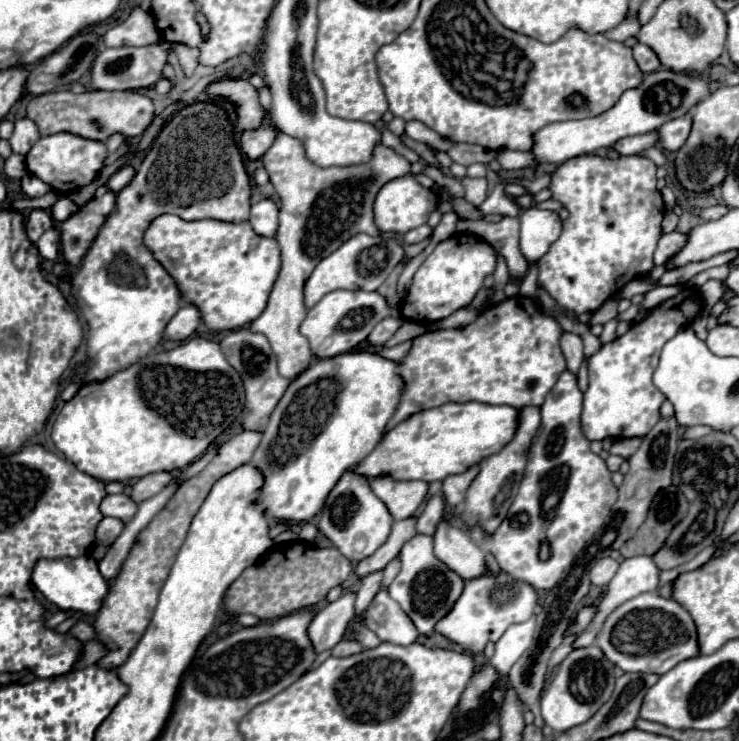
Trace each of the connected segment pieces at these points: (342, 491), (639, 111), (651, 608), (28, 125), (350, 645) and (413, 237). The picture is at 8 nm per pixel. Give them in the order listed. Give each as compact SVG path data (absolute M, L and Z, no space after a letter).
M355 470L343 472L335 488L329 492L325 500L325 508L321 510L319 530L337 546L337 550L349 560L363 560L371 556L389 536L391 532L391 514L387 506L371 492L369 480L359 476Z
M667 68L655 70L643 76L643 84L639 88L629 88L627 92L623 92L623 96L607 112L601 112L599 116L593 118L555 122L541 128L535 134L535 146L531 152L535 154L537 162L563 164L569 158L609 148L619 138L657 130L667 120L675 120L679 116L689 114L693 106L697 106L703 98L709 96L709 92L711 92L709 84L701 74L673 72Z
M657 592L635 596L615 608L607 616L595 644L623 672L665 674L679 662L699 654L697 628L691 614L679 602L661 598Z
M21 118L15 122L15 130L13 130L13 136L9 138L9 144L15 154L25 156L39 138L41 138L41 134L39 134L37 126L29 118Z
M341 640L341 642L331 650L333 656L353 656L353 654L359 654L359 652L363 652L363 646L361 646L357 640Z
M423 224L423 226L419 226L419 228L411 230L411 232L407 232L403 238L405 238L409 244L419 244L419 242L431 238L431 236L433 236L433 228L427 226L427 224Z

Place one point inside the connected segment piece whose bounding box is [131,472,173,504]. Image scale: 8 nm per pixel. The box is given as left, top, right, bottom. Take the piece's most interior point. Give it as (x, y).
(152, 484)

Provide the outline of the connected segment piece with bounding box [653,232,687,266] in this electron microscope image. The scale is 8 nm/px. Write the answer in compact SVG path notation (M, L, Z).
M681 232L663 234L659 238L659 244L657 244L657 250L655 250L655 256L653 256L655 266L663 266L667 258L671 258L673 254L677 254L681 250L681 246L685 244L685 240L687 240L687 236L681 234Z

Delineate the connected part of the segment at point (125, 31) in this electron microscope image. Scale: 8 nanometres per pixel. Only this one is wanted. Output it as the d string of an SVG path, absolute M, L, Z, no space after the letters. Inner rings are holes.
M135 8L131 12L131 16L111 28L105 36L103 36L103 42L105 46L109 48L119 48L119 46L149 46L149 44L155 44L159 40L159 30L155 26L155 20L149 12L141 10L141 8Z

